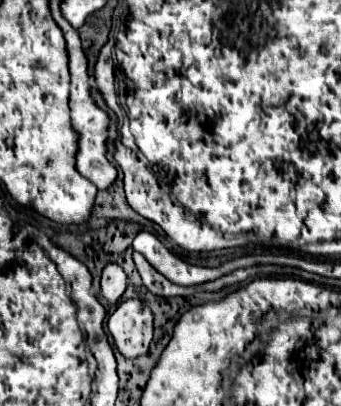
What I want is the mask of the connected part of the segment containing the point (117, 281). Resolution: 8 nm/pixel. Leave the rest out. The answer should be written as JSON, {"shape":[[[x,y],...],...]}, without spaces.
{"shape":[[[108,263],[102,271],[100,293],[108,303],[118,303],[122,293],[126,291],[126,273],[116,263]]]}

